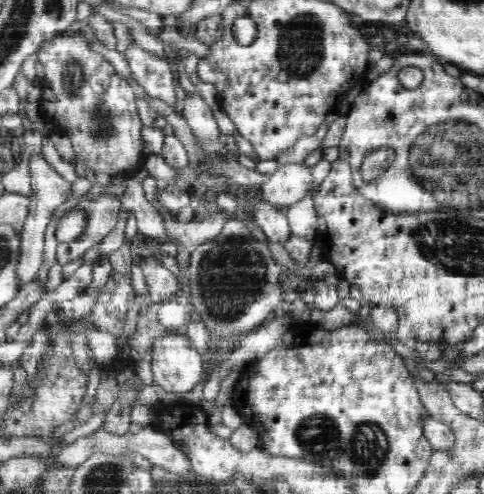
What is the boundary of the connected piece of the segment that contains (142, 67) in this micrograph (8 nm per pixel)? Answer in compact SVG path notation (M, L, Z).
M133 46L125 56L131 68L132 77L147 91L151 97L167 103L175 108L175 86L178 80L173 80L173 66L163 58L155 58L141 48Z

